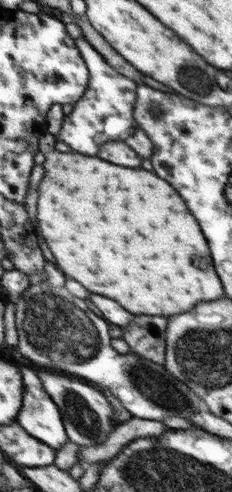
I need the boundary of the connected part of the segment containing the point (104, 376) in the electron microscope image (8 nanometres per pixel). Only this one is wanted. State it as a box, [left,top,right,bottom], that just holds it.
[16,281,210,422]

